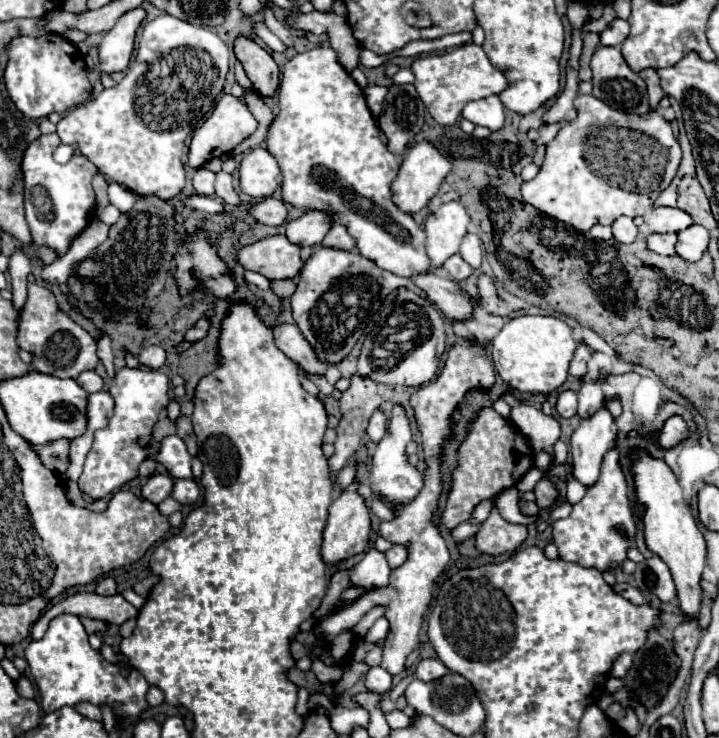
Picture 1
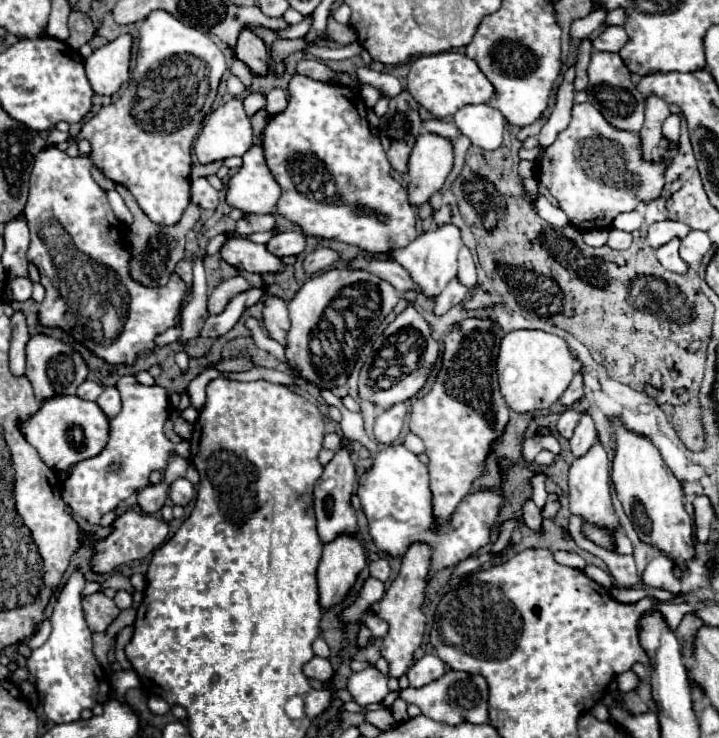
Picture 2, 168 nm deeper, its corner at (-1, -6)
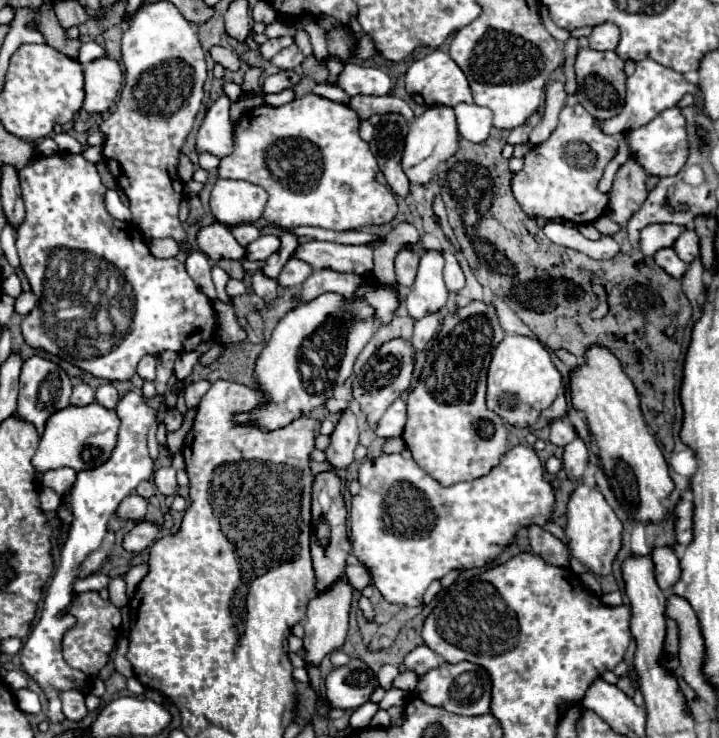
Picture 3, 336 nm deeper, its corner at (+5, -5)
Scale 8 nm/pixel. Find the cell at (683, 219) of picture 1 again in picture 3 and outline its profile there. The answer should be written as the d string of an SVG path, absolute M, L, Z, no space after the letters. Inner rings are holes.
M652 224L644 228L644 234L640 234L640 250L648 256L654 256L656 250L672 246L676 238L684 232L682 226L676 224Z

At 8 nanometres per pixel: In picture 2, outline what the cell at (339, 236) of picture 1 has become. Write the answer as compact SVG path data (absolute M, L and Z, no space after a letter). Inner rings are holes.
M316 249L312 253L308 253L302 261L304 273L306 275L314 275L320 271L326 271L328 267L332 267L338 261L338 253L332 249Z

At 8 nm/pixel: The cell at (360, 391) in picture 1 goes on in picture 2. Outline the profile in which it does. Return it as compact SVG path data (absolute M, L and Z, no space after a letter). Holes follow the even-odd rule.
M342 447L336 451L334 459L324 467L322 477L314 487L314 509L318 519L318 535L322 543L330 543L342 533L356 535L356 511L350 505L350 497L354 493L354 479L356 479L356 473L354 473L354 463L350 459L350 451ZM328 481L332 481L330 489L328 489Z

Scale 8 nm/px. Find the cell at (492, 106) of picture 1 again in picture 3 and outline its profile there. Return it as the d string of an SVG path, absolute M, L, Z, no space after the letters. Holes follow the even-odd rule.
M458 104L454 108L458 132L472 144L486 142L492 130L492 110L478 104Z

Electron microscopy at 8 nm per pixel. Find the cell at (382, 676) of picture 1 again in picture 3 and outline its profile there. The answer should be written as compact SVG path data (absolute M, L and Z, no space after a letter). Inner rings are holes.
M350 660L342 668L334 668L326 678L326 698L332 708L356 710L370 700L376 680L368 664Z

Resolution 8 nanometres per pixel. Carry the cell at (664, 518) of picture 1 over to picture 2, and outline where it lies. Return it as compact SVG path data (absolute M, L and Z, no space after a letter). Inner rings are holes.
M610 417L608 421L612 425L616 445L612 461L612 481L616 495L622 501L626 515L632 519L638 537L644 543L670 553L670 557L676 561L678 577L682 577L682 567L694 557L692 519L684 511L682 485L674 477L672 469L666 465L666 461L662 459L658 447L652 443L650 437L628 431L618 417Z

